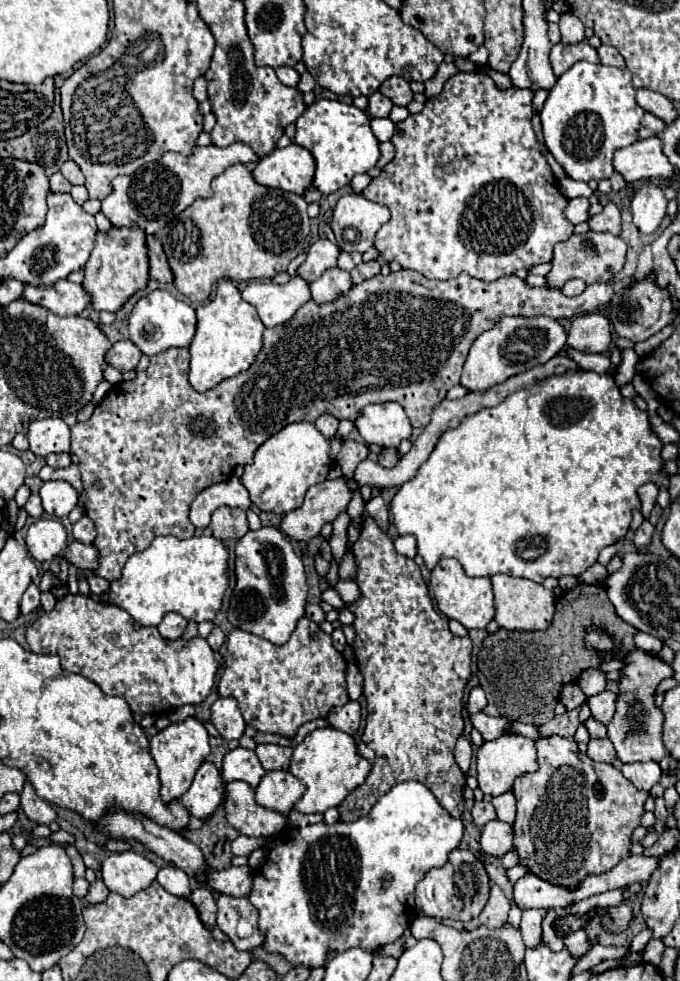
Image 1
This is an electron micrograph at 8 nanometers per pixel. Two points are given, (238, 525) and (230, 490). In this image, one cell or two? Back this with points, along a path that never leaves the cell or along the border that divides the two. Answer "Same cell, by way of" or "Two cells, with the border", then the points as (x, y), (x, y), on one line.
Two cells, with the border (209, 527), (212, 514), (218, 508), (220, 508), (220, 506), (238, 507), (246, 511)

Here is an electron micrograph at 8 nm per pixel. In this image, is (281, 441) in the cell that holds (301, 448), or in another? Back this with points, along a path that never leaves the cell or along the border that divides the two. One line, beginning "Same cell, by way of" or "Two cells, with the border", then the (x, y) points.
Same cell, by way of (298, 443)

